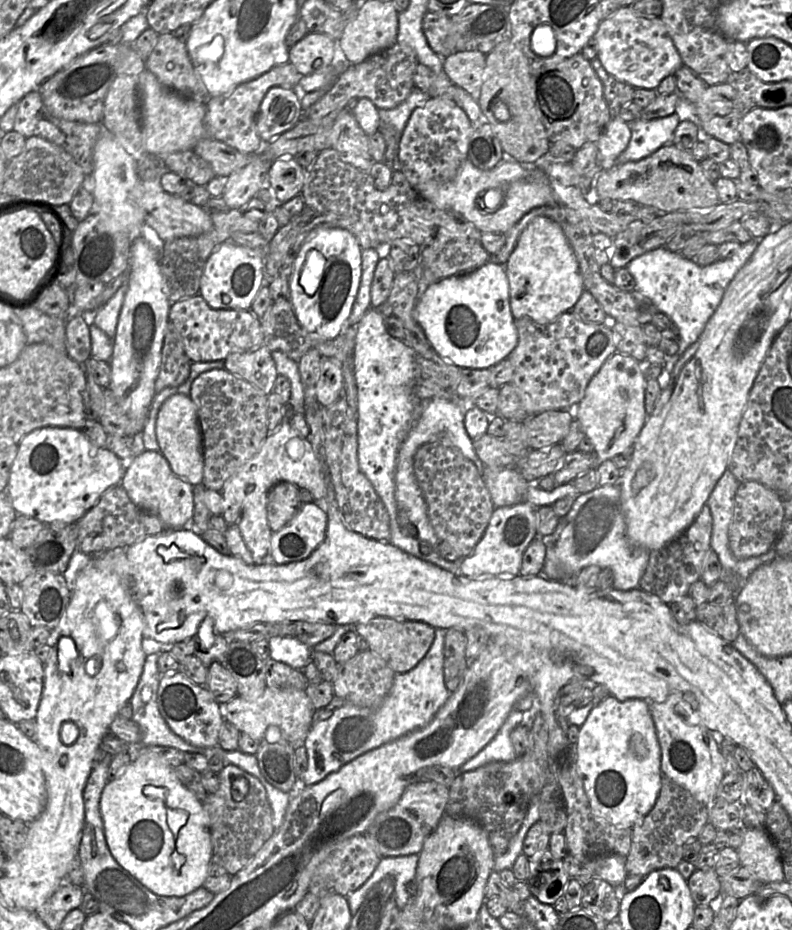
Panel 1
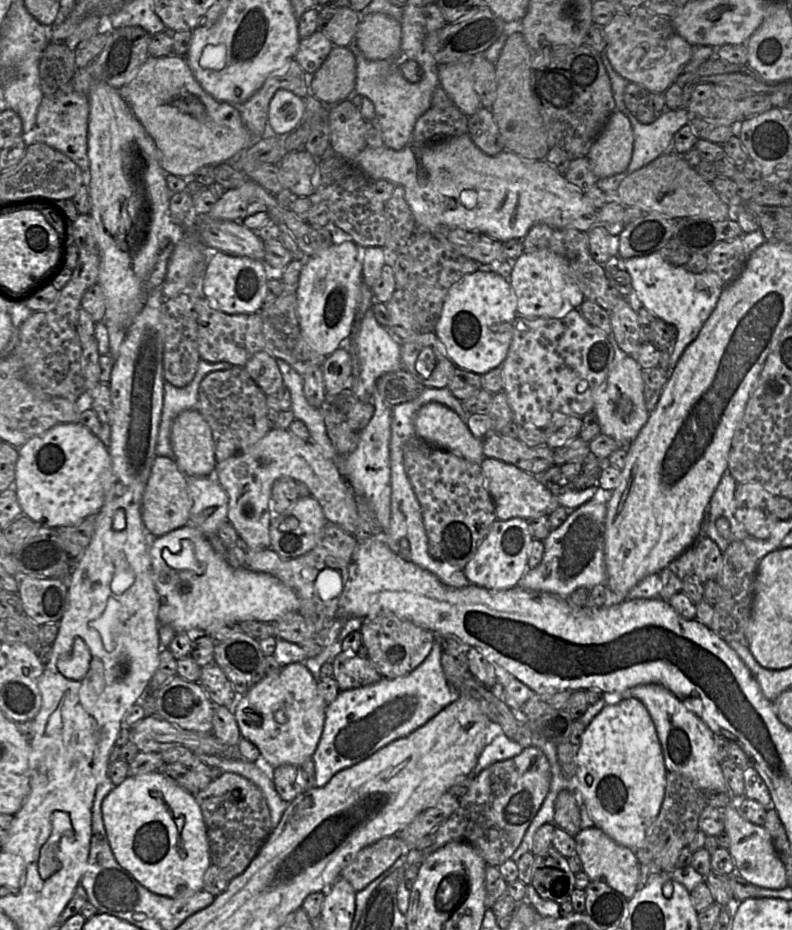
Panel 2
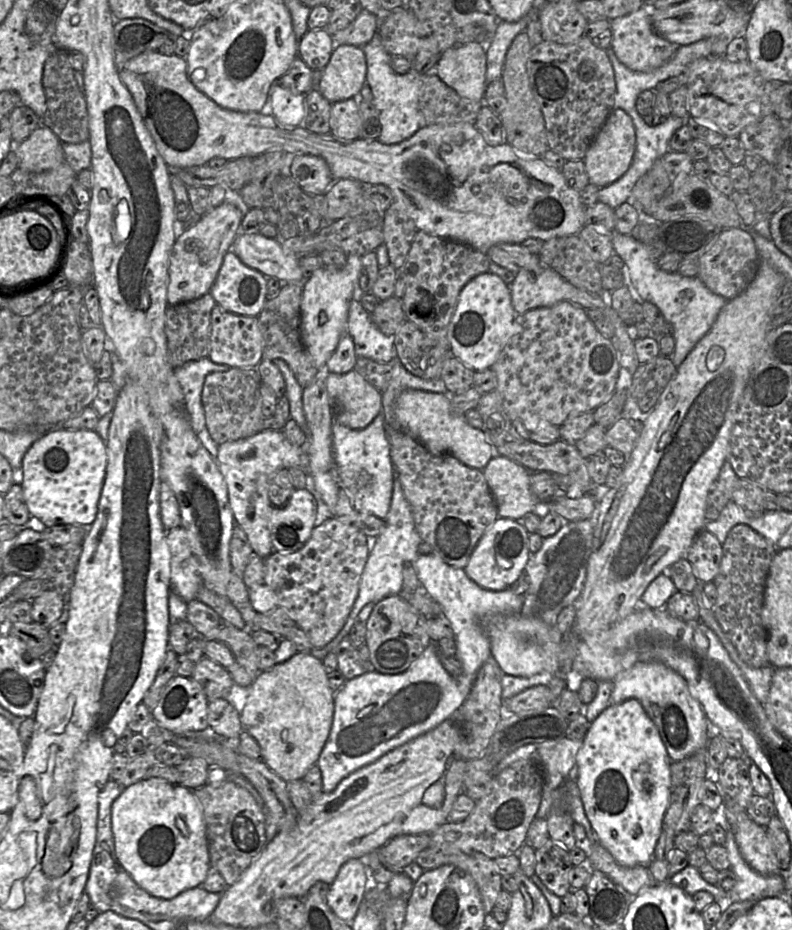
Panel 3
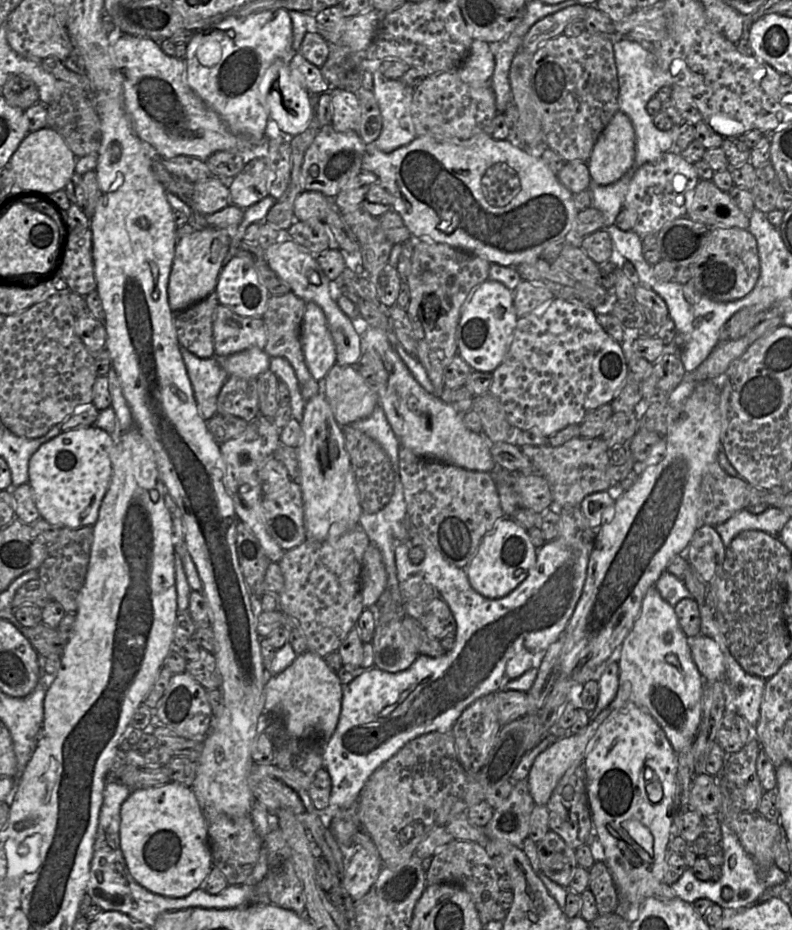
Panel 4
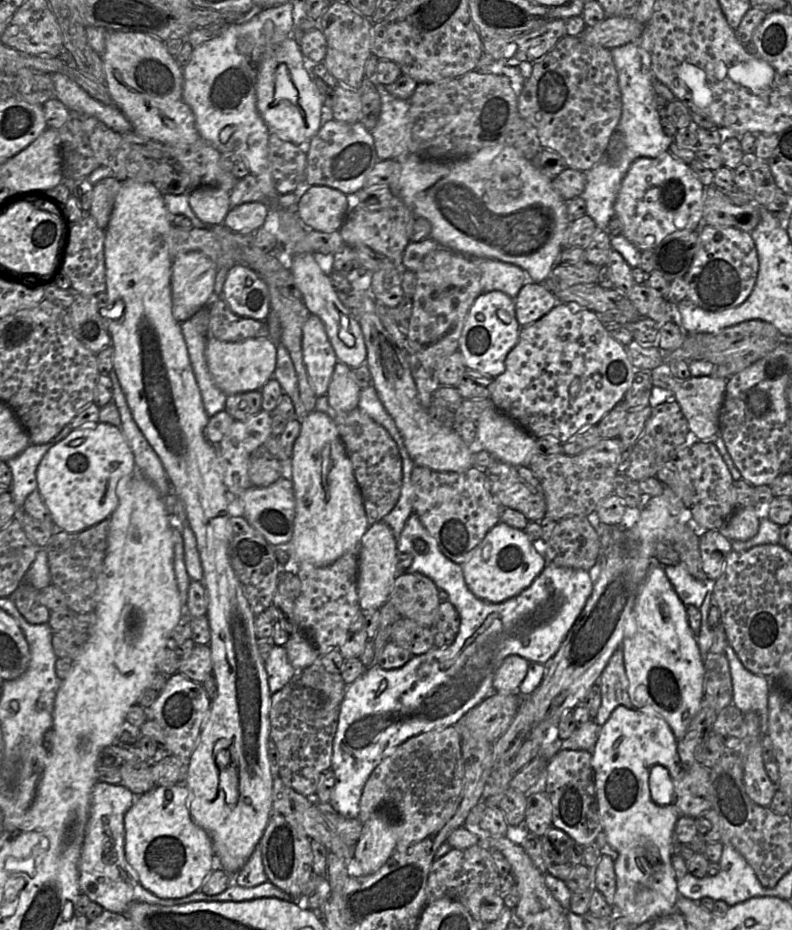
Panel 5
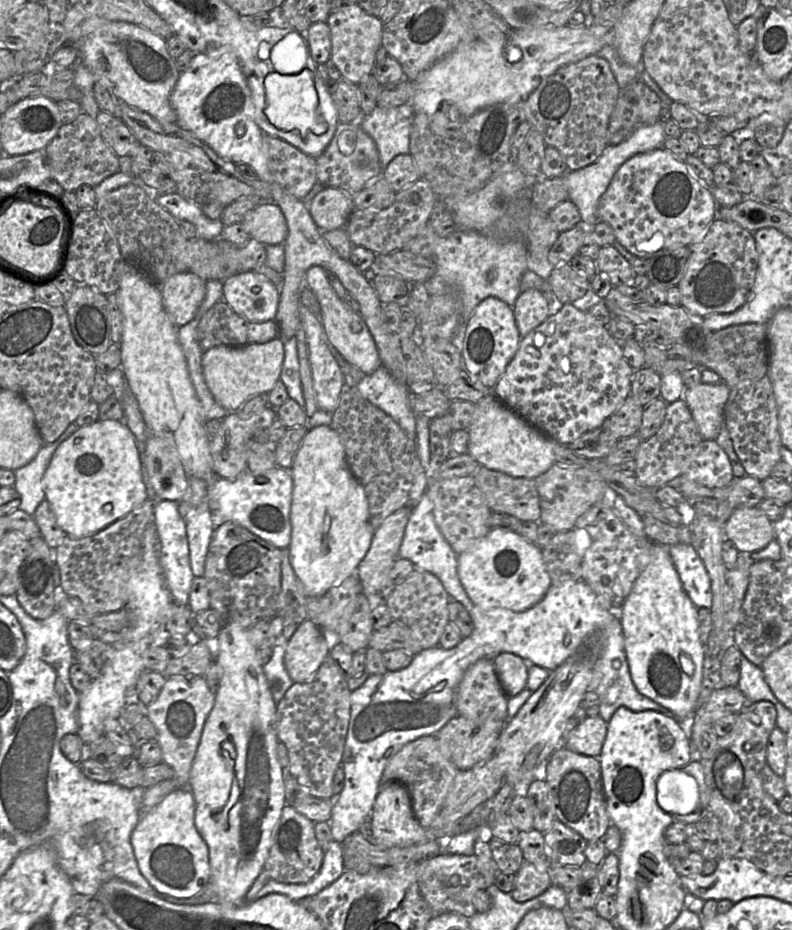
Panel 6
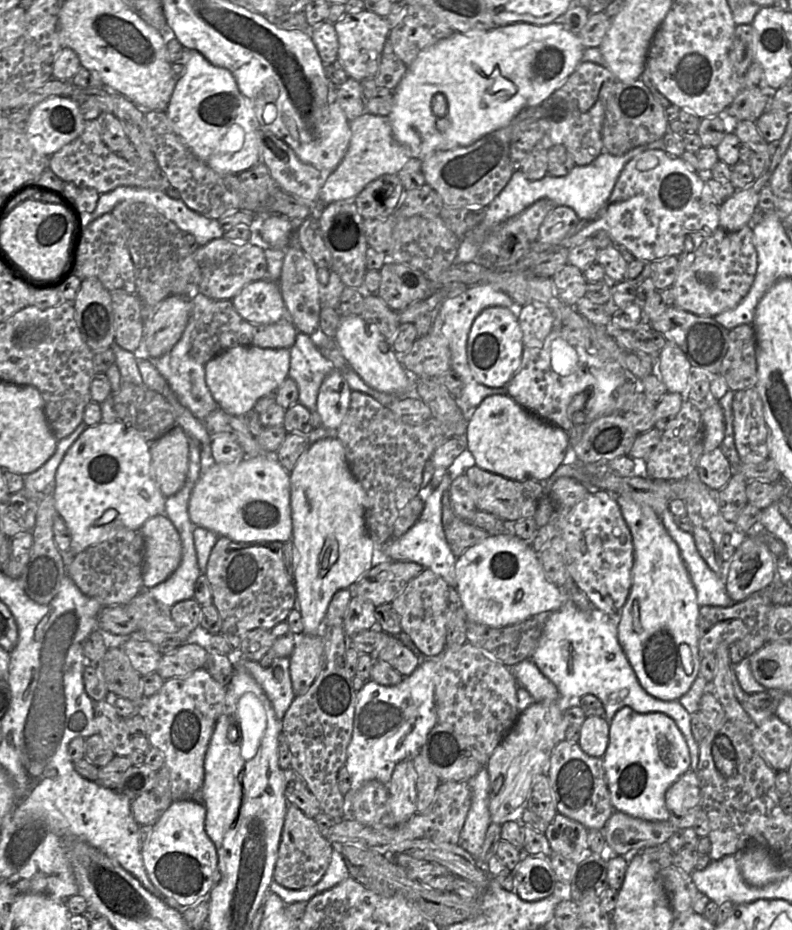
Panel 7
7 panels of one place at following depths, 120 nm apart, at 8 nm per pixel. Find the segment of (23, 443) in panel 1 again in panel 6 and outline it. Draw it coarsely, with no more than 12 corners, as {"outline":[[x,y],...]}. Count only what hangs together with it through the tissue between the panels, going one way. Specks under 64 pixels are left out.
{"outline":[[120,420],[81,426],[54,452],[45,500],[71,538],[147,500]]}

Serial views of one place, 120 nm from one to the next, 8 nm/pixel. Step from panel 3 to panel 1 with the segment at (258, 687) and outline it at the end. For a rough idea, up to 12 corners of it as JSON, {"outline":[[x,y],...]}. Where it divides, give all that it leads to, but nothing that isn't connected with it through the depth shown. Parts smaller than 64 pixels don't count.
{"outline":[[266,687],[256,700],[220,706],[255,741],[277,726],[304,746],[316,711],[306,691]]}

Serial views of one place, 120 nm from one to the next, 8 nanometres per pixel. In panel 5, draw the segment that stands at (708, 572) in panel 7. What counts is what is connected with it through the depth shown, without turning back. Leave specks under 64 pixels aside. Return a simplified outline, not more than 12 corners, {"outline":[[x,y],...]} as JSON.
{"outline":[[683,562],[664,570],[683,604],[699,609],[708,582]]}

